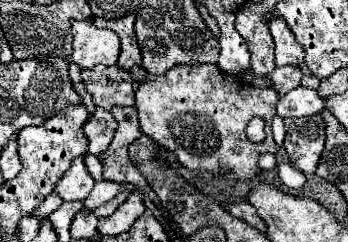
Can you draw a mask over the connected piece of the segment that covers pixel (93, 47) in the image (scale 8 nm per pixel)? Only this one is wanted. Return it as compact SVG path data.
M71 20L73 54L71 62L81 68L97 64L117 64L119 58L119 36L113 30L101 30L89 20Z

